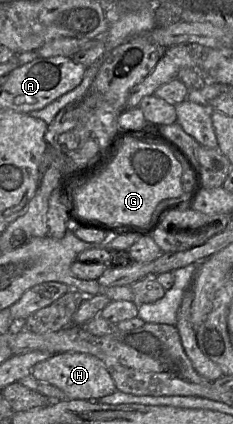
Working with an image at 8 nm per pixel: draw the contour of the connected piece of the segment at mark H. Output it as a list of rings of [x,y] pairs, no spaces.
[[[77,352],[56,353],[37,363],[31,373],[35,379],[51,384],[72,400],[95,400],[114,393],[117,389],[105,365],[96,357]]]

